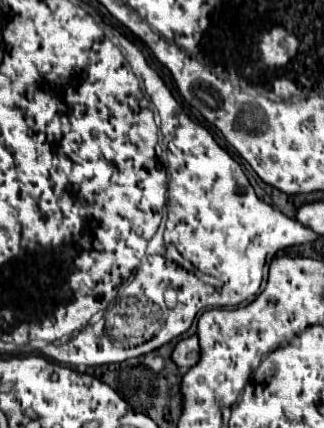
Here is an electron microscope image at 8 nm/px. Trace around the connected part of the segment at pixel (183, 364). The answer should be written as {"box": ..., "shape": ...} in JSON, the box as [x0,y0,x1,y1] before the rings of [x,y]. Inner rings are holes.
{"box":[171,336,199,372],"shape":[[[197,336],[179,340],[173,354],[171,354],[171,360],[177,364],[177,368],[181,372],[185,372],[193,364],[197,364],[199,362],[199,340],[197,340]]]}

